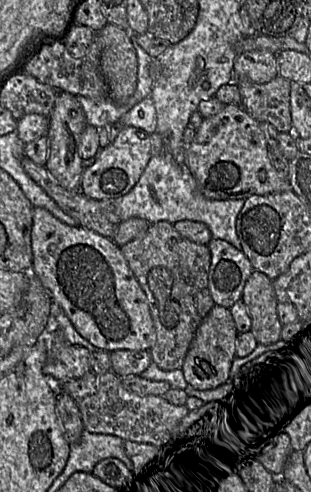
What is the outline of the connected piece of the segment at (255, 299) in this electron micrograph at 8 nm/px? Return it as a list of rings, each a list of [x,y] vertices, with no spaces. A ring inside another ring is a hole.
[[[254,270],[244,286],[242,301],[245,303],[252,325],[251,332],[262,345],[281,341],[283,324],[278,317],[278,300],[273,280]]]

